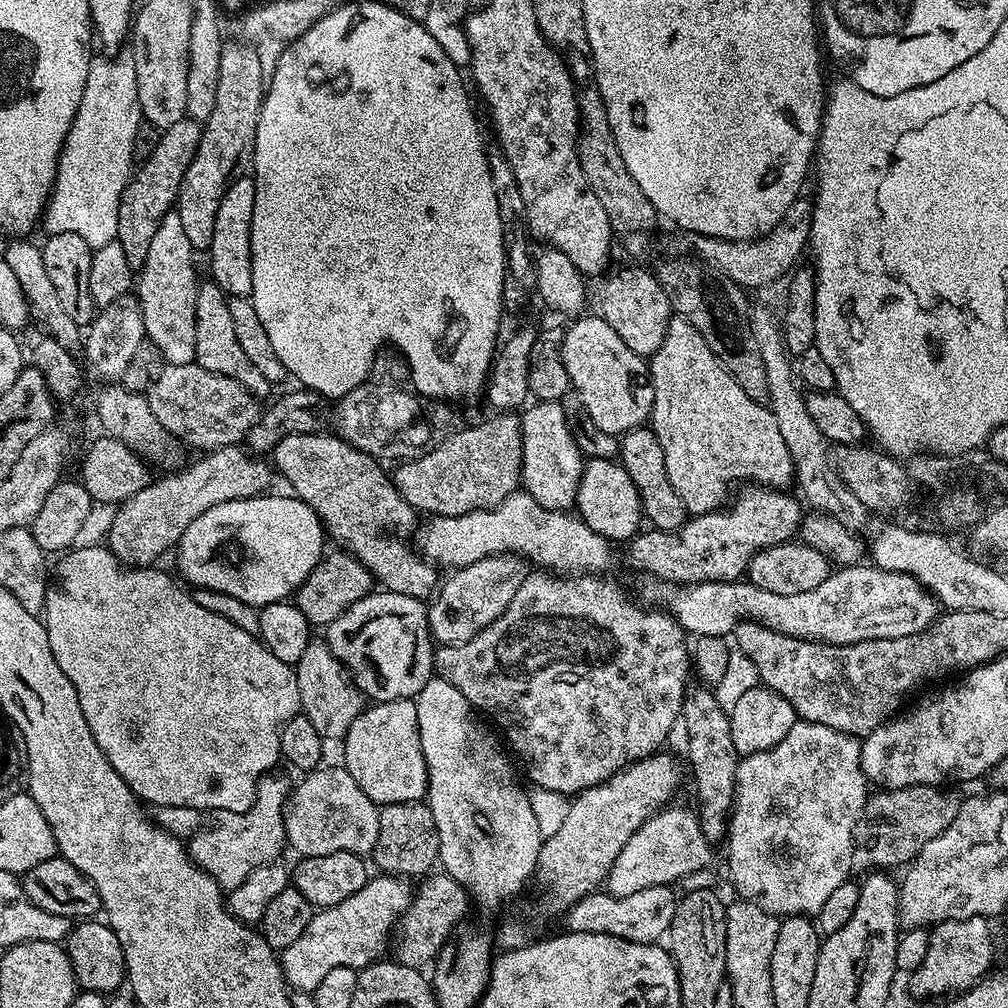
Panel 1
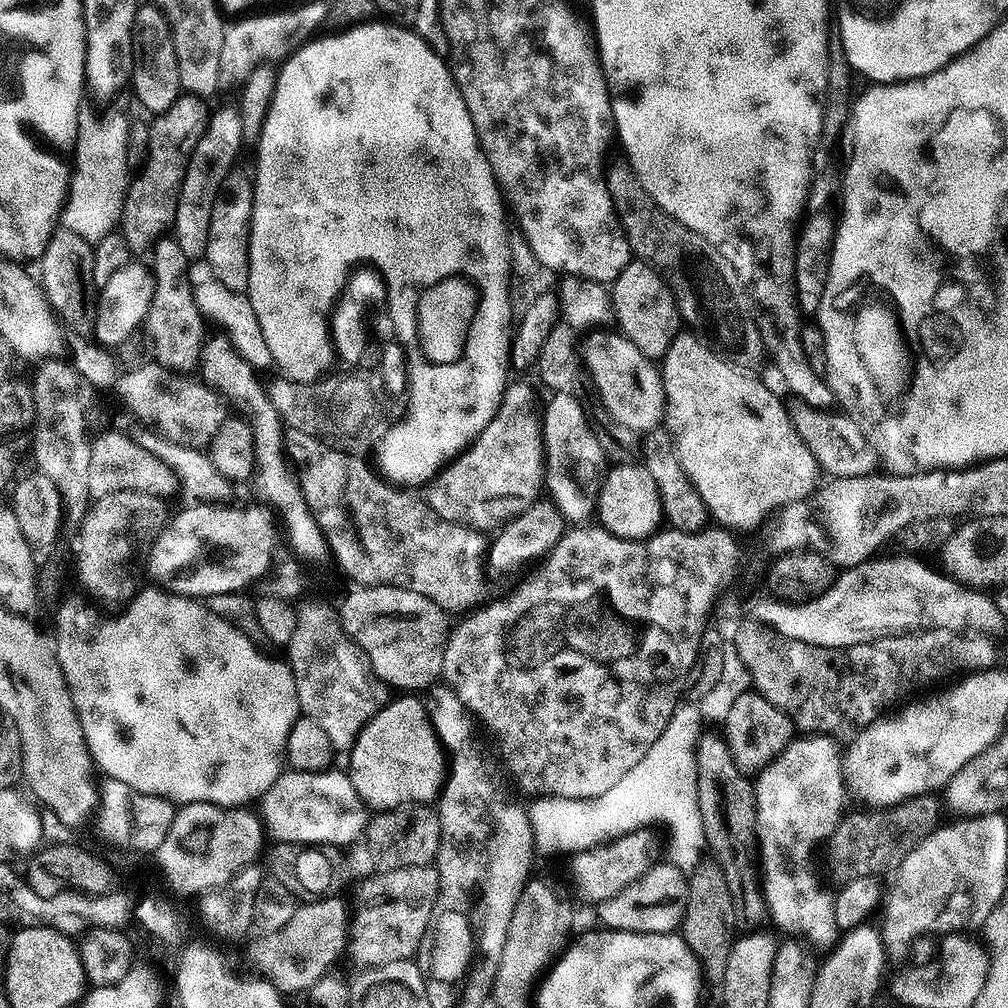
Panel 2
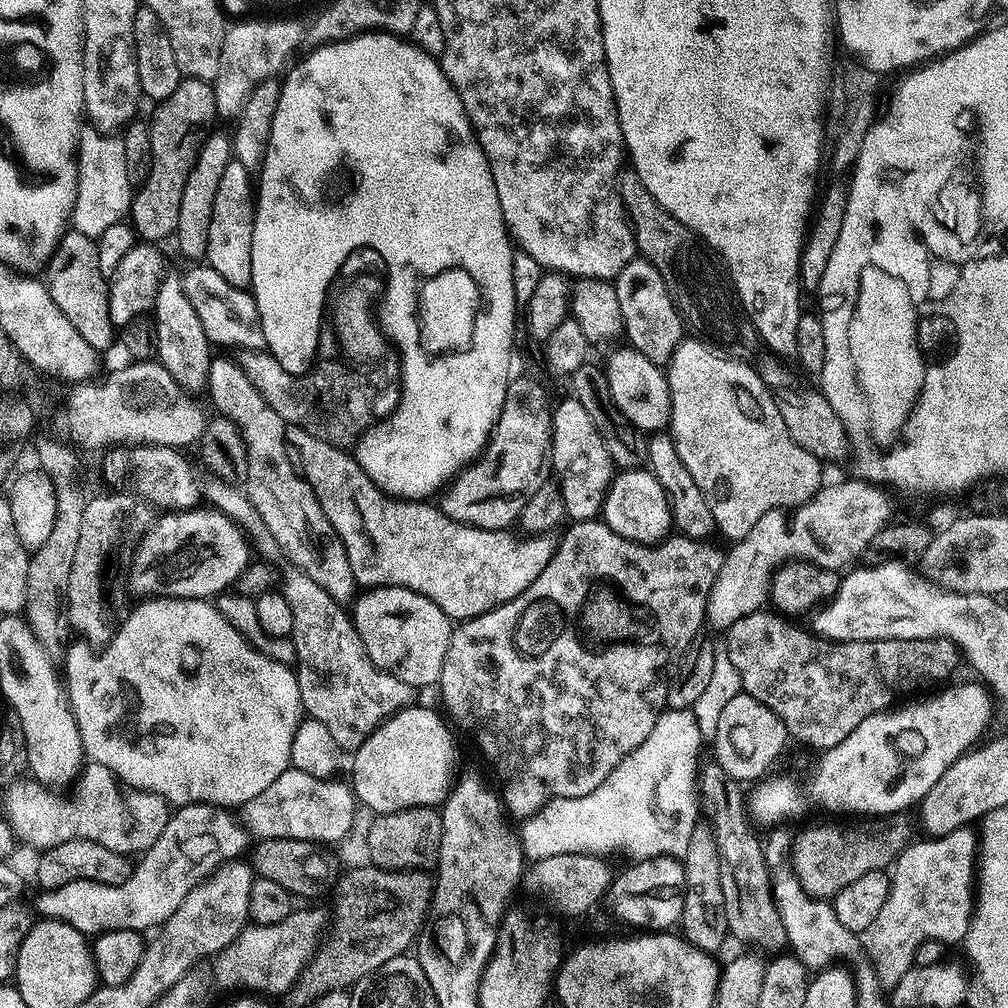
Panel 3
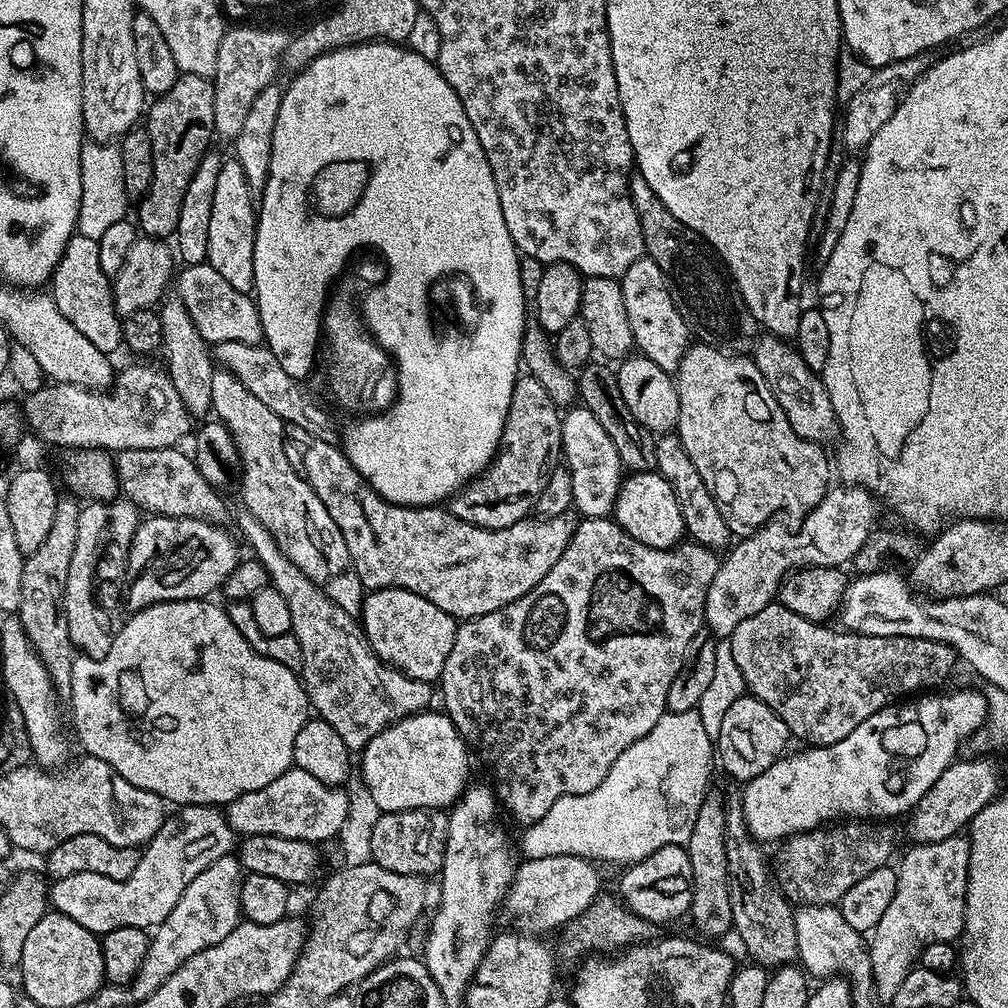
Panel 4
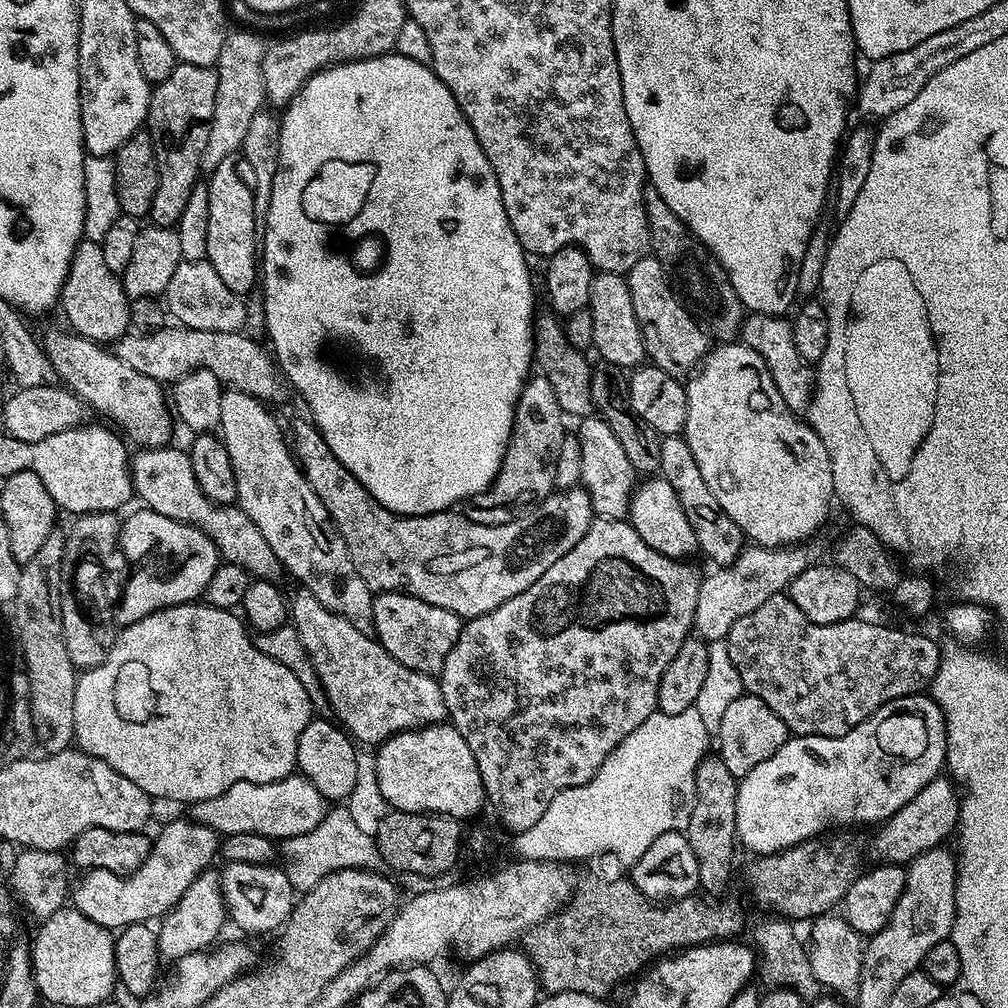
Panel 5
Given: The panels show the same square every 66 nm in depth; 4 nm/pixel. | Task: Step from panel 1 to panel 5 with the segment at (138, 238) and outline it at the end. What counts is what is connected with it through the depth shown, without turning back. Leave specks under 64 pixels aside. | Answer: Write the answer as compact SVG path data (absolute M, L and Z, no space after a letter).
M177 63L176 69L162 83L151 89L148 98L146 131L152 138L158 162L158 190L154 190L154 202L150 213L152 224L163 228L176 225L190 202L190 194L201 179L200 159L203 147L184 148L183 140L195 124L211 121L214 114L214 98L218 94L218 74L215 67Z

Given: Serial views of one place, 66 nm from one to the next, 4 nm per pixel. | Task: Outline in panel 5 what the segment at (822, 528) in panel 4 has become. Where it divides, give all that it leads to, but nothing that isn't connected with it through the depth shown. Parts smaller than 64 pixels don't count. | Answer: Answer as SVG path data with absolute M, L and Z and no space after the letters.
M789 546L786 548L745 547L739 560L731 566L720 566L709 576L700 581L698 590L698 606L694 610L692 626L695 635L705 642L723 640L727 637L730 626L738 622L746 614L758 610L766 598L780 594L787 589L802 570L810 566L807 547Z

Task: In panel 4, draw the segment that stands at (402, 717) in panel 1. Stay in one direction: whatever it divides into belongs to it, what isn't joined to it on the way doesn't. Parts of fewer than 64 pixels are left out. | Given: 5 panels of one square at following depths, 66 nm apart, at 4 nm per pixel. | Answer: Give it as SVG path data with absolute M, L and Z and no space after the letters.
M420 711L390 725L364 747L358 772L381 813L415 808L448 810L464 795L469 783L469 745L447 714L432 711Z

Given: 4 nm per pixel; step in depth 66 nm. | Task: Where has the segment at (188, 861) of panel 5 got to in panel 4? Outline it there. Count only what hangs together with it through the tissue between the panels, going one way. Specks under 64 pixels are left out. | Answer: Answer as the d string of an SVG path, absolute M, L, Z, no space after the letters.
M185 805L177 812L165 819L158 834L145 845L130 878L119 881L81 872L55 880L49 889L51 907L99 936L124 928L150 930L161 924L190 882L218 858L229 855L236 844L236 833L217 807Z

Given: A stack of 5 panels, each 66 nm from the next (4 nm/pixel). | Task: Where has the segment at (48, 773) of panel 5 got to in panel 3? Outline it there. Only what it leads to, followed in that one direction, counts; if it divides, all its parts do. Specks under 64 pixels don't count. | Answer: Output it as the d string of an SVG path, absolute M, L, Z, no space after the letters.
M85 763L74 787L76 794L70 798L70 806L66 808L70 814L68 834L71 840L89 840L98 842L98 846L106 846L106 850L143 854L154 846L166 828L170 817L168 801L163 796L153 792L139 792L136 788L125 791L115 774L106 770L106 766Z

